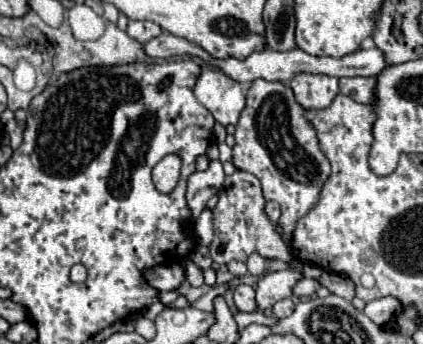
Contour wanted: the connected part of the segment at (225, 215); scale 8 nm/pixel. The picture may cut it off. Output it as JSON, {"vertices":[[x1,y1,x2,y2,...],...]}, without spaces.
{"vertices":[[235,171,231,177,225,179,223,191,219,193,219,203,213,209,213,229,215,237,209,245,211,259,215,263,229,263,233,259,247,261,251,253,257,253,265,259,281,259,291,261,291,247,283,241,283,237,277,233,275,225,265,215,265,197,261,191,261,183,253,173,247,171]]}

